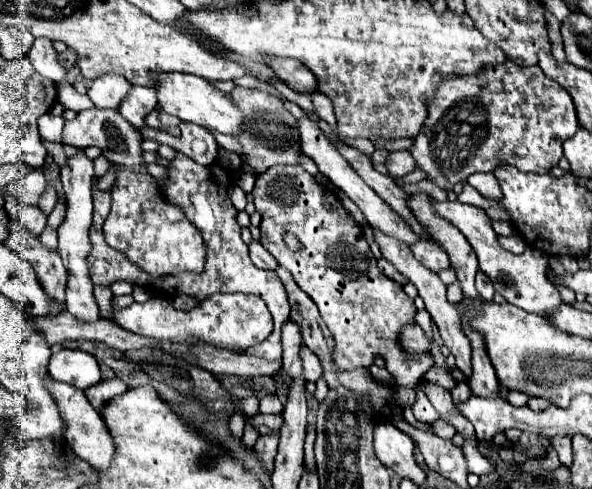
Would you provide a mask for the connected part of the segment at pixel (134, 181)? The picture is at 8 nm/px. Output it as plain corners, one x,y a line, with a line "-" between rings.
89,109
81,111
75,123
65,121
63,133
115,133
115,147
103,149
103,157
115,167
115,183
111,185
111,213
103,223
103,235
107,245
119,249
139,269
151,277
177,275
183,271
201,273
205,267
205,243
193,223
175,207
163,199
157,181
147,173
141,149
141,133
135,131
119,111
111,109

